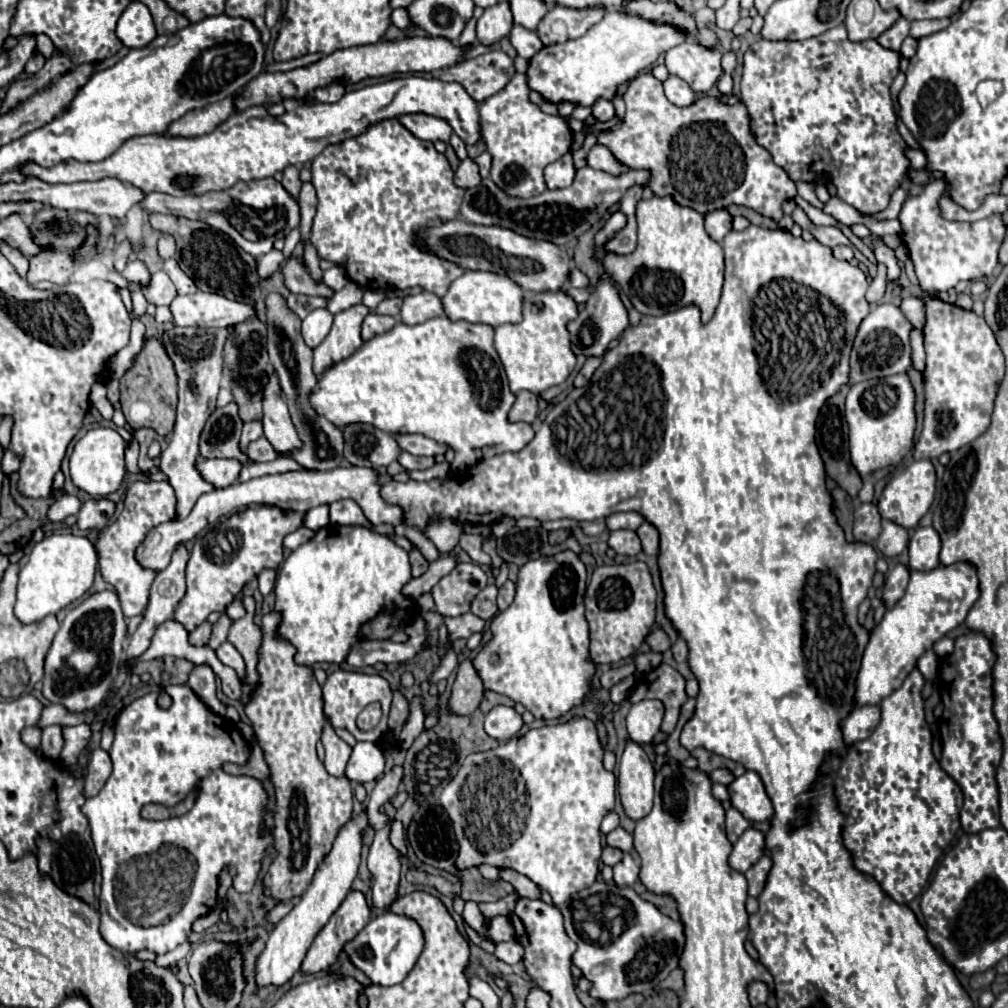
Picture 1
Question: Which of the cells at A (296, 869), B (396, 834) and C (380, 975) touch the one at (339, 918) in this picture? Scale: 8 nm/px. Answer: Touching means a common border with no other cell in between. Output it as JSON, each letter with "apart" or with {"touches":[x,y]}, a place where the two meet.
{"A":"apart","B":"apart","C":{"touches":[354,935]}}

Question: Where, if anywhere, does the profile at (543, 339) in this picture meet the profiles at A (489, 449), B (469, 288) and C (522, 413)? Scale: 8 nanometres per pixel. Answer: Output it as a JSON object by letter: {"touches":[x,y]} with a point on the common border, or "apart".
{"A":{"touches":[501,363]},"B":{"touches":[521,313]},"C":{"touches":[529,391]}}

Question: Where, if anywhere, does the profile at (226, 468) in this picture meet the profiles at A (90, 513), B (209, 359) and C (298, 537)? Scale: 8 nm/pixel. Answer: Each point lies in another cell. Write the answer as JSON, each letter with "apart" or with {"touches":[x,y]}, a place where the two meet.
{"A":"apart","B":{"touches":[202,475]},"C":"apart"}

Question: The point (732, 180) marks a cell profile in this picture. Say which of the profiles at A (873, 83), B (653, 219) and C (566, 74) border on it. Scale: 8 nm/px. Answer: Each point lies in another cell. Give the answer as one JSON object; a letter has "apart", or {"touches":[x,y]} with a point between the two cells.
{"A":{"touches":[763,146]},"B":{"touches":[679,204]},"C":{"touches":[638,75]}}

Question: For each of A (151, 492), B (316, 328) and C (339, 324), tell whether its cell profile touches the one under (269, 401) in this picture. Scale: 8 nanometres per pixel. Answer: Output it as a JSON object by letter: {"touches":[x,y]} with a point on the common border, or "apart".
{"A":"apart","B":"apart","C":"apart"}

